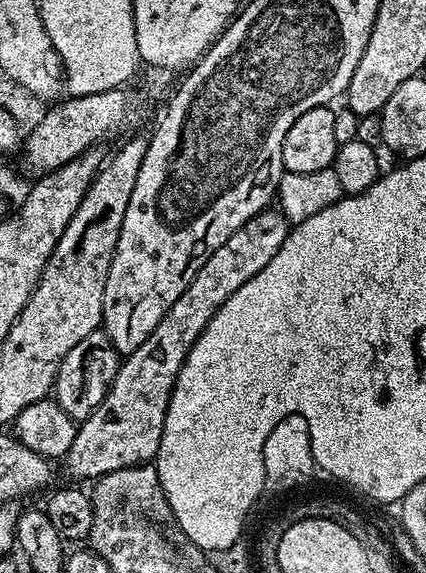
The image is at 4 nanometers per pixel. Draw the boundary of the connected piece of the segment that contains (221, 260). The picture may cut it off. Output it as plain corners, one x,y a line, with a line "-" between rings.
263,210
255,217
251,217
251,221
244,223
238,231
231,233
231,237
227,237
227,241
223,241
223,245
219,245
219,249
215,249
215,253
211,253
207,261
203,261
203,269
195,273
195,281
191,281
183,297
179,297
179,301
175,301
175,305
167,309
163,321
155,325
151,337
147,337
147,341
143,341
143,345
139,345
135,353
124,356
120,360
117,376
109,386
107,397
103,397
101,404
78,426
75,439
63,458
63,463
69,466
69,471
75,478
96,481
115,469
127,469
156,460
157,450
163,437
163,421
167,417
167,405
171,401
171,393
179,377
179,369
187,353
191,353
191,345
195,345
199,333
203,333
207,321
215,317
223,301
227,301
227,297
231,297
231,293
235,293
239,285
247,285
247,281
251,281
251,277
255,277
255,273
259,273
259,269
263,269
263,265
267,265
267,261
271,261
275,253
279,253
290,230
291,224
280,210

